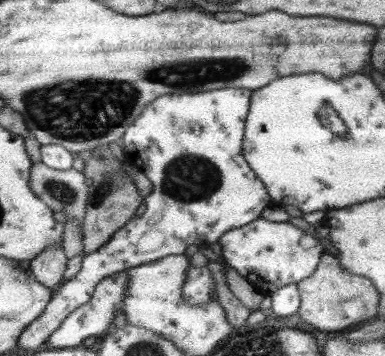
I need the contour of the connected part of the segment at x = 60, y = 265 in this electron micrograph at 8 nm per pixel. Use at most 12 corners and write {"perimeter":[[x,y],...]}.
{"perimeter":[[62,245],[46,247],[29,261],[29,274],[53,291],[63,282]]}

